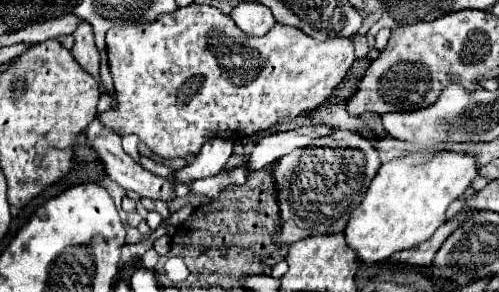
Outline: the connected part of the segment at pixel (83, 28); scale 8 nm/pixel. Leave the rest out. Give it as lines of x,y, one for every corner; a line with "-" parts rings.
80,20
78,22
78,28
74,30
74,46
72,46
72,54
74,54
74,58
80,62
80,66
82,68
86,68
88,72
92,72
92,76
96,76
96,80
100,82
100,78
98,78
98,66
100,66
100,56
98,56
98,48
96,48
96,44
94,44
94,34
92,34
92,26
86,22
86,20

